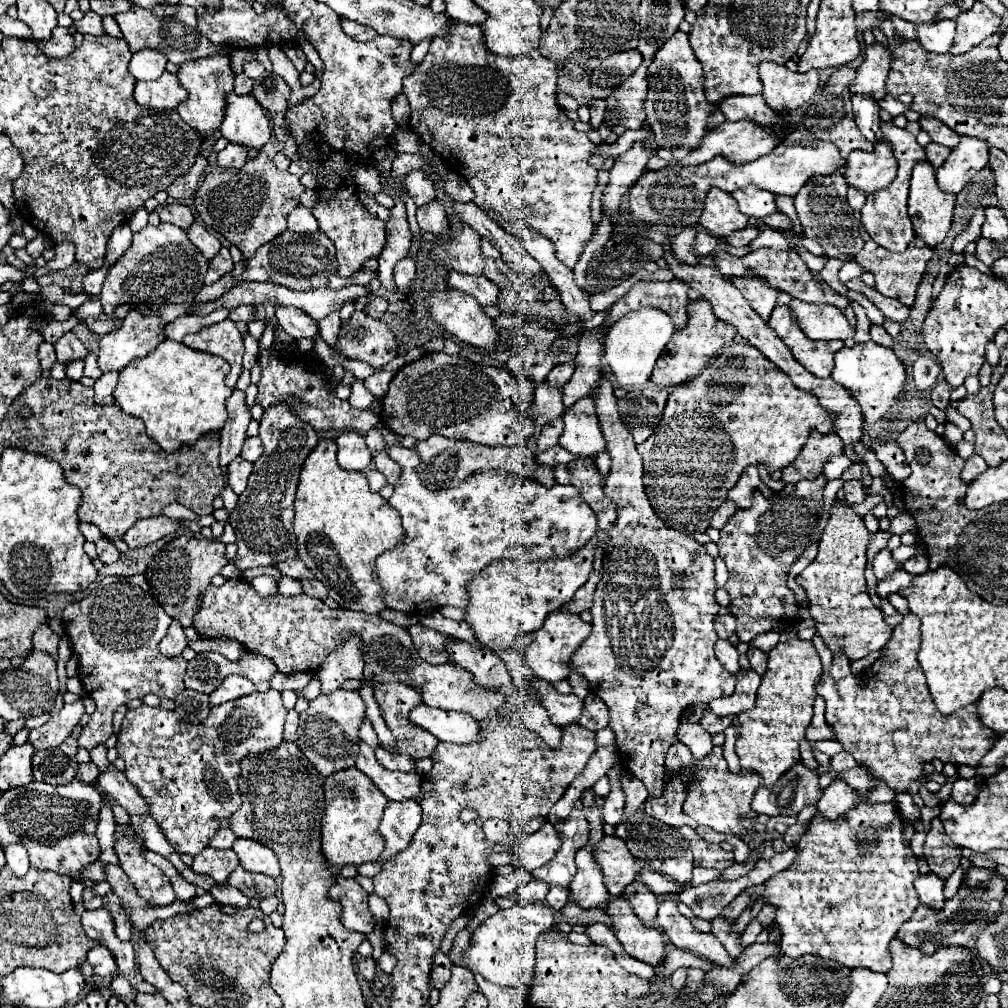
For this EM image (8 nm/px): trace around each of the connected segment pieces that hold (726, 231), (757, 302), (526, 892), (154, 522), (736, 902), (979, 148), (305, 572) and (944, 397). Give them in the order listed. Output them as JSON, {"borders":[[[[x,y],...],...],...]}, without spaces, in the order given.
{"borders":[[[[712,188],[708,192],[700,216],[700,226],[704,226],[716,238],[726,238],[732,232],[746,228],[746,224],[748,216],[742,216],[730,192],[724,192],[720,188]]],[[[740,276],[740,278],[732,280],[732,284],[744,294],[744,298],[752,306],[752,310],[758,312],[762,316],[762,320],[766,322],[770,318],[772,308],[776,306],[778,290],[772,288],[770,284],[764,284],[764,280],[756,280],[756,276]]],[[[530,880],[528,884],[524,884],[524,886],[518,888],[520,902],[528,902],[528,904],[542,902],[544,896],[548,894],[548,890],[550,890],[548,882],[544,882],[544,880]]],[[[166,516],[144,518],[138,520],[132,528],[128,528],[128,532],[124,534],[124,542],[128,544],[128,548],[142,548],[184,528],[186,526],[182,524],[182,520],[176,518],[166,518]]],[[[744,890],[742,894],[738,894],[724,910],[722,910],[722,916],[724,918],[730,918],[730,920],[736,920],[740,914],[742,914],[742,910],[750,904],[750,890]]],[[[962,136],[960,144],[936,172],[938,186],[944,192],[958,194],[972,180],[972,176],[988,164],[988,150],[990,146],[986,140]]],[[[294,558],[294,560],[286,560],[286,562],[280,562],[280,564],[276,564],[276,568],[278,568],[284,576],[288,576],[288,578],[296,578],[296,580],[314,578],[314,576],[312,576],[312,570],[308,570],[298,558]]],[[[940,380],[940,382],[932,388],[932,404],[938,406],[940,410],[944,410],[944,408],[948,406],[948,402],[950,402],[950,392],[952,392],[950,384],[946,384],[946,380]]]]}

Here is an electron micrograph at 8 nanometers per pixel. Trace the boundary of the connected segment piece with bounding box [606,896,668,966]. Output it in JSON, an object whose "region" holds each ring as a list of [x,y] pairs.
{"region":[[[624,896],[614,898],[606,912],[612,916],[612,924],[616,926],[616,936],[622,942],[624,950],[634,956],[636,960],[648,964],[648,966],[660,966],[664,964],[668,942],[664,932],[658,928],[646,928],[636,914],[632,912],[628,900]]]}

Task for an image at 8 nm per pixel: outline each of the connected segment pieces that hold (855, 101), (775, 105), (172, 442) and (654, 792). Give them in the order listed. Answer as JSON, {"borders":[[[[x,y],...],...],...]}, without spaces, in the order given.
{"borders":[[[[858,94],[858,96],[852,96],[852,106],[854,106],[854,116],[856,116],[856,124],[858,124],[860,132],[872,144],[878,144],[880,142],[880,138],[878,138],[878,134],[880,134],[880,118],[878,118],[880,106],[878,106],[878,102],[872,96]]],[[[762,62],[758,66],[760,80],[764,84],[764,100],[774,110],[796,110],[804,106],[818,90],[820,80],[816,70],[808,70],[804,74],[788,70],[784,64]]],[[[164,340],[148,356],[130,362],[122,372],[114,398],[120,408],[142,420],[152,440],[166,452],[178,450],[182,444],[194,444],[202,434],[216,432],[226,422],[224,402],[232,394],[224,384],[230,366],[212,354],[192,350],[182,342]]],[[[600,380],[598,382],[598,386],[600,386],[600,396],[598,396],[598,400],[596,400],[596,414],[598,414],[598,420],[600,420],[600,426],[602,426],[602,434],[604,434],[604,438],[606,438],[606,450],[608,450],[608,454],[610,454],[610,458],[612,458],[612,468],[610,468],[610,472],[608,472],[608,478],[606,478],[606,494],[614,500],[614,504],[618,506],[618,518],[616,518],[616,526],[608,532],[610,534],[610,542],[608,542],[608,546],[606,546],[606,550],[604,550],[604,576],[602,576],[602,580],[598,582],[598,586],[596,586],[596,592],[594,592],[594,604],[592,604],[592,608],[590,608],[590,614],[592,614],[592,634],[580,644],[580,648],[576,650],[576,656],[572,656],[572,668],[578,672],[578,674],[582,674],[588,682],[590,682],[590,690],[598,696],[598,698],[602,698],[602,702],[610,708],[610,728],[614,730],[614,734],[616,734],[616,746],[618,746],[618,750],[622,752],[622,754],[618,754],[620,756],[620,762],[634,774],[634,776],[638,776],[644,784],[646,784],[646,788],[648,788],[648,792],[650,792],[650,796],[660,796],[660,792],[662,792],[662,774],[664,774],[664,758],[666,758],[666,752],[668,752],[668,748],[676,742],[676,730],[678,730],[678,722],[680,722],[680,716],[682,716],[682,712],[688,708],[688,706],[692,706],[692,704],[696,704],[696,702],[704,702],[704,704],[708,704],[710,700],[714,700],[714,698],[724,698],[724,696],[730,696],[732,692],[734,692],[734,686],[736,686],[736,678],[734,676],[730,676],[724,668],[722,668],[722,664],[716,660],[716,656],[714,656],[714,642],[718,640],[718,634],[716,634],[716,630],[714,630],[714,618],[716,618],[716,614],[718,614],[718,610],[720,610],[720,606],[718,606],[718,602],[716,602],[716,598],[714,598],[714,590],[716,590],[716,582],[714,582],[714,558],[704,550],[704,546],[702,544],[698,544],[692,536],[688,536],[688,534],[680,534],[678,530],[674,530],[674,528],[668,528],[658,516],[656,516],[656,512],[652,510],[652,506],[650,506],[650,502],[648,502],[648,496],[646,496],[646,490],[644,490],[644,482],[642,482],[642,456],[638,454],[638,450],[636,450],[636,444],[634,444],[634,440],[632,440],[632,434],[628,432],[628,428],[622,424],[622,420],[620,420],[620,414],[618,414],[618,398],[614,396],[614,386],[612,386],[612,382],[610,380]]]]}

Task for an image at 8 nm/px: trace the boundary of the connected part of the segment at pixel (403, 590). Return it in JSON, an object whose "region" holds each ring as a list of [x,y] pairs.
{"region":[[[384,424],[376,426],[384,438],[384,450],[386,454],[400,464],[402,474],[400,480],[394,484],[396,490],[392,494],[392,498],[388,500],[388,504],[392,508],[396,508],[402,516],[402,528],[404,528],[404,540],[400,544],[396,544],[396,548],[390,548],[388,552],[384,552],[380,558],[376,558],[376,570],[378,570],[378,582],[382,586],[382,600],[388,608],[392,610],[400,610],[400,612],[412,612],[412,610],[436,610],[442,606],[458,606],[458,608],[466,608],[468,606],[468,584],[472,582],[472,578],[484,568],[488,566],[492,560],[500,560],[500,558],[510,558],[510,560],[520,560],[520,562],[532,562],[532,560],[546,560],[552,556],[568,556],[574,550],[578,550],[580,546],[584,546],[594,534],[596,534],[596,516],[590,510],[590,506],[582,500],[580,492],[576,486],[562,486],[556,484],[552,488],[536,484],[536,480],[528,480],[528,478],[518,478],[512,472],[474,472],[472,476],[468,476],[468,480],[462,480],[458,486],[454,488],[446,488],[446,490],[428,490],[420,478],[418,478],[418,464],[420,464],[420,456],[416,454],[414,448],[404,448],[400,444],[400,436],[396,436],[390,428],[384,428]]]}

